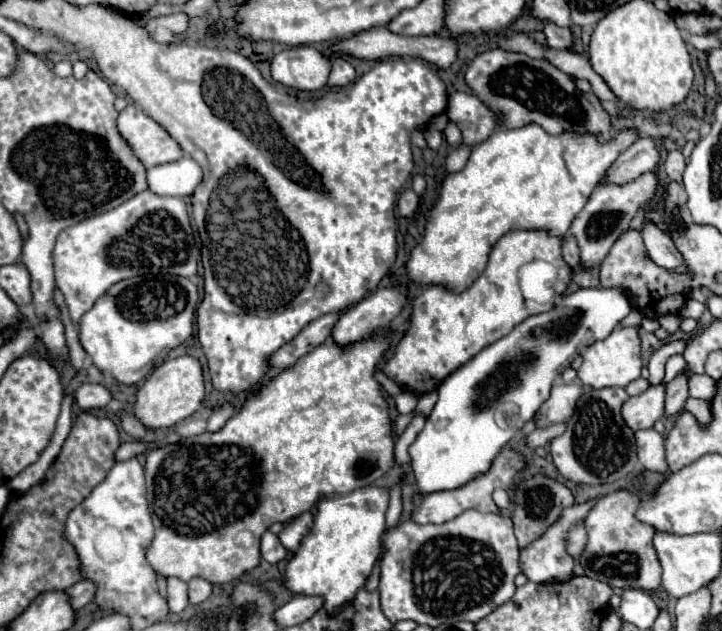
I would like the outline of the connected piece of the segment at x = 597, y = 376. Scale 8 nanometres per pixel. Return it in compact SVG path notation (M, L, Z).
M617 327L607 339L595 341L583 351L583 363L577 369L577 377L583 385L593 389L603 387L625 387L627 383L635 381L641 375L641 327Z

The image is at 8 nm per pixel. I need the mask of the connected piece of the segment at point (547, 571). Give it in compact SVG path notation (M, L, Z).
M587 501L587 503L581 503L581 505L573 505L569 509L563 511L563 515L559 517L559 521L555 525L551 525L543 537L539 537L537 541L533 541L529 547L525 547L521 551L521 573L533 581L533 583L563 583L563 581L569 581L573 577L573 559L571 555L565 551L565 535L567 535L567 529L571 525L575 525L577 521L581 521L587 511L591 509L595 501Z

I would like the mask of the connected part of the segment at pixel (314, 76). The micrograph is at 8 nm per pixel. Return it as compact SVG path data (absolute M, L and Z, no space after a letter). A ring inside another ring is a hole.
M311 45L285 49L271 61L273 79L293 89L317 91L327 85L329 71L329 57Z

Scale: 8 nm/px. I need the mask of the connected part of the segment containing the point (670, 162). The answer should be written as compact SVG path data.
M669 151L665 157L665 171L669 175L671 181L681 183L683 171L685 171L685 159L681 155L681 151Z

